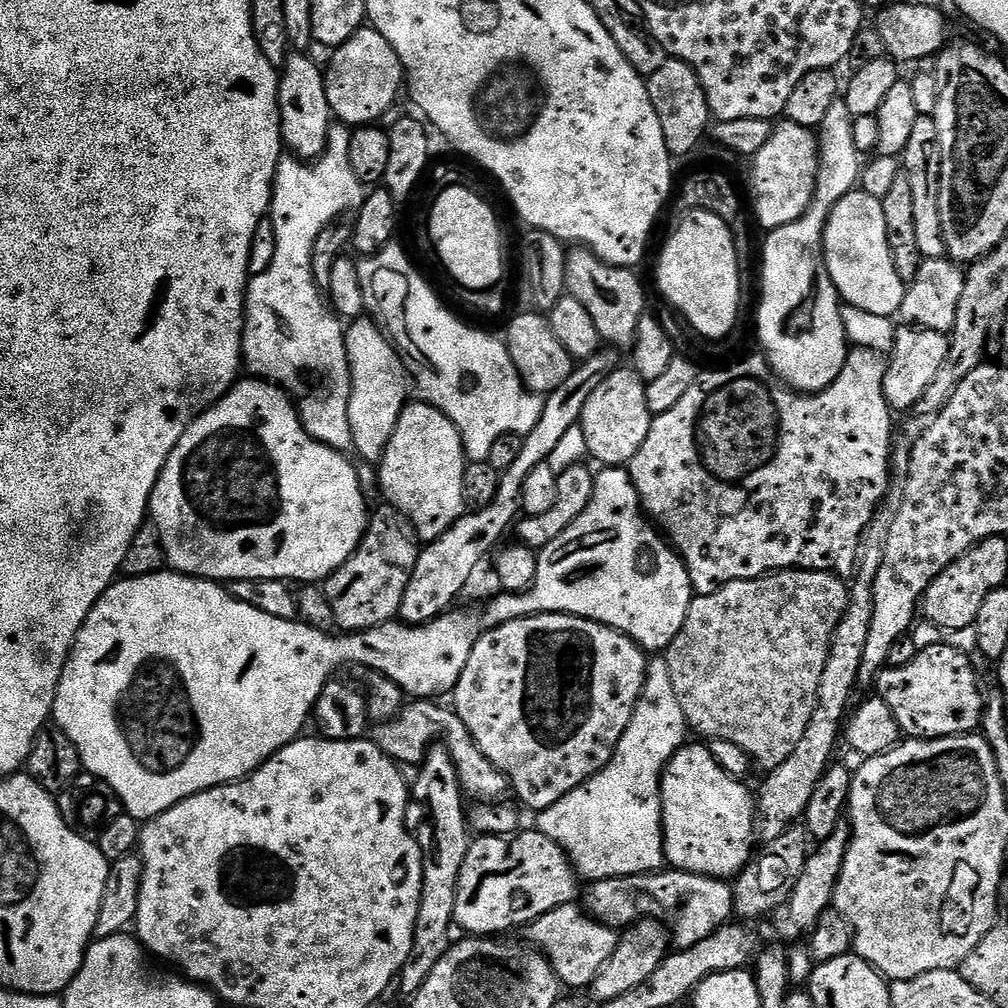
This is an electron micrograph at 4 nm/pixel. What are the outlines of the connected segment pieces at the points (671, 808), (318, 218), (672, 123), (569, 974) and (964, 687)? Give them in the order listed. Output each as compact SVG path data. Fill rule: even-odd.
M685 743L672 755L660 780L662 798L662 822L664 823L664 858L673 869L693 872L703 876L732 878L743 872L754 856L754 833L756 831L756 801L753 793L737 777L726 774L714 762L712 749L707 743Z
M336 122L328 129L328 145L324 155L305 162L291 154L281 155L276 163L276 177L272 180L272 202L270 219L274 226L274 262L262 270L262 274L251 277L244 298L244 351L243 363L253 377L279 386L294 401L304 429L318 442L345 454L353 451L350 434L350 390L352 369L348 362L348 351L344 341L345 325L341 317L326 303L322 290L317 286L312 269L314 242L318 234L326 230L347 208L359 209L366 195L365 185L360 183L354 166L350 166L350 138L352 132Z
M665 59L654 74L647 77L650 102L654 102L654 110L662 122L662 138L666 138L666 150L674 158L688 156L700 144L700 139L710 128L710 113L706 102L706 90L702 90L702 82L696 71L681 60Z
M576 902L563 904L542 914L527 925L527 932L527 943L544 953L544 957L551 962L554 974L565 989L587 989L598 974L598 970L611 964L618 939L617 929L600 924Z
M940 644L917 651L914 662L897 668L885 667L876 677L874 688L890 706L905 737L913 740L937 740L967 736L981 727L985 693L980 693L973 657L954 646Z

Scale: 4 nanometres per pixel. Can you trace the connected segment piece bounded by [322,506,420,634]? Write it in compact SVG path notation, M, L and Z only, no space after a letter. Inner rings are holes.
M383 506L368 517L368 529L360 540L360 545L350 554L350 558L336 572L333 572L322 587L330 606L334 610L337 629L345 633L365 632L367 628L376 628L380 624L395 621L400 614L402 594L406 594L408 576L414 574L416 560L420 557L420 548L400 511L391 506Z

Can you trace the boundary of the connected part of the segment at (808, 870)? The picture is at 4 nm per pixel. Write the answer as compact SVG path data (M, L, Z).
M842 822L834 830L834 834L830 834L830 838L819 841L818 846L809 851L808 860L804 863L804 869L794 886L792 896L783 911L775 917L776 932L782 939L796 940L799 936L807 937L815 928L818 918L822 918L822 914L833 907L834 890L838 886L838 878L842 874L842 862L846 858L846 850L851 841L851 823Z

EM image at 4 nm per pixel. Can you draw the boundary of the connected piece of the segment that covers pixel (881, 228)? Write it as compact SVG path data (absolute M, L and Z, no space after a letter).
M853 190L846 194L846 198L842 198L842 202L838 202L838 206L834 206L828 216L828 223L824 225L824 260L845 305L866 310L870 314L890 317L895 317L903 309L906 284L900 279L890 254L890 246L886 242L886 217L882 215L882 202L878 198L870 198L870 194Z

